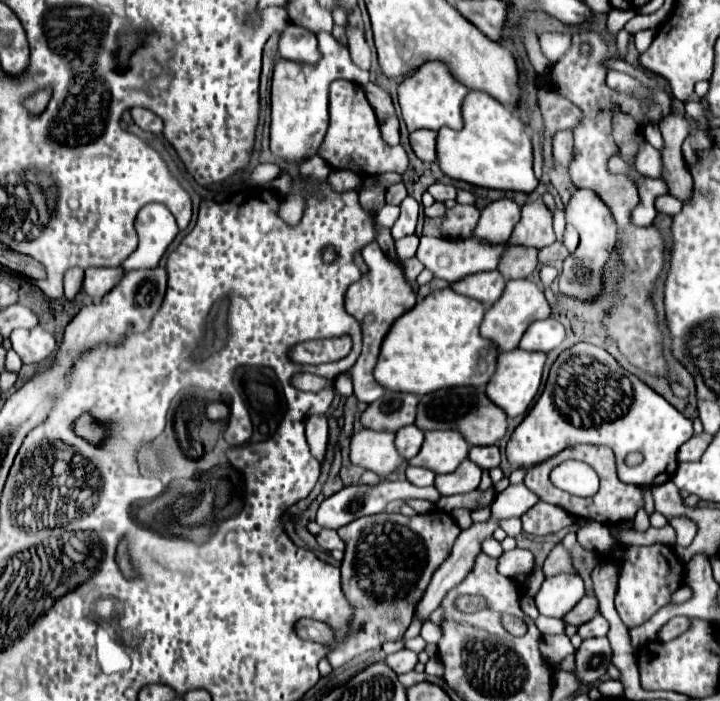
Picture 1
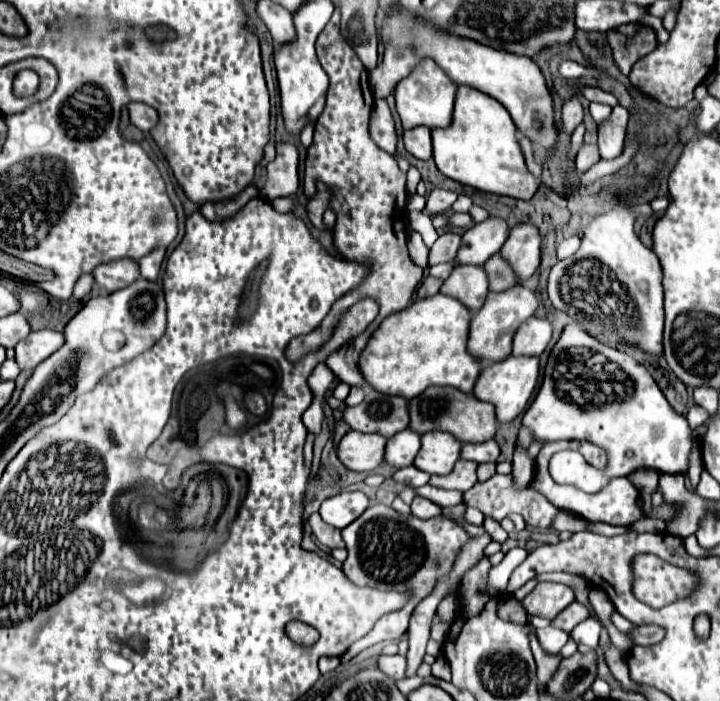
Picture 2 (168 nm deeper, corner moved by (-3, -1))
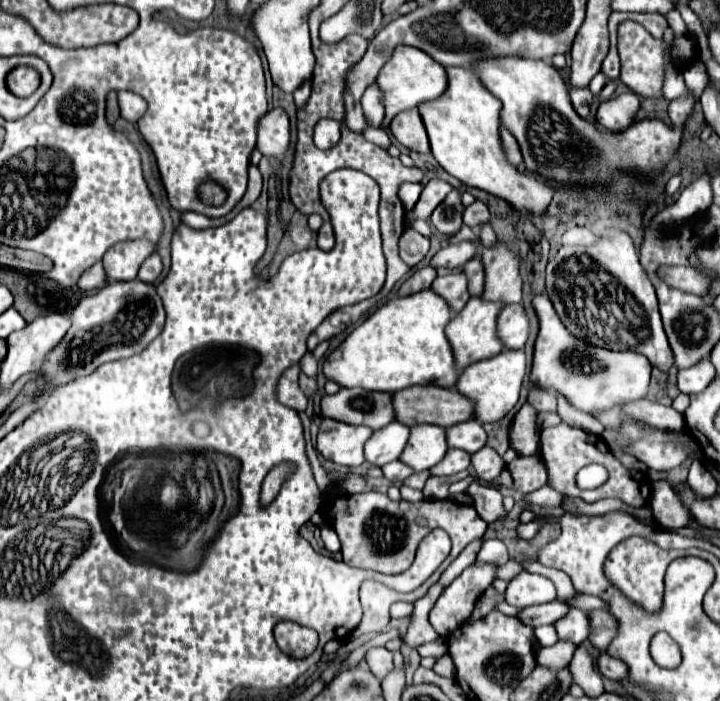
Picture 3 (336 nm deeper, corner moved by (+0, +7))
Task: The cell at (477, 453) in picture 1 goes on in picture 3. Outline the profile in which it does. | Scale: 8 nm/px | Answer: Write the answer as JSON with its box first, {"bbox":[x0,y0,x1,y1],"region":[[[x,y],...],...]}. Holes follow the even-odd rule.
{"bbox":[447,421,487,453],"region":[[[467,421],[447,429],[447,443],[455,449],[475,453],[487,445],[487,433],[479,421]]]}

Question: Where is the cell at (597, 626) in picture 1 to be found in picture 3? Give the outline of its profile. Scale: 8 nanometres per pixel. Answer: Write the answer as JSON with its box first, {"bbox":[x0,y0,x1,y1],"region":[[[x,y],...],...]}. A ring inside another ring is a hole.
{"bbox":[555,609,591,645],"region":[[[571,609],[571,613],[567,613],[567,617],[563,617],[563,621],[555,623],[559,639],[571,641],[575,645],[583,643],[589,637],[589,627],[591,627],[589,617],[581,609]]]}

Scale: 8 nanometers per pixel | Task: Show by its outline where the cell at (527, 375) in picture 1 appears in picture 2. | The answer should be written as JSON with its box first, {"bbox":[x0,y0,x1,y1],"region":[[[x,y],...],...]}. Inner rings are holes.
{"bbox":[474,357,538,423],"region":[[[506,357],[504,361],[486,365],[474,385],[474,397],[488,401],[496,409],[498,423],[510,423],[526,409],[526,403],[538,383],[538,357]]]}

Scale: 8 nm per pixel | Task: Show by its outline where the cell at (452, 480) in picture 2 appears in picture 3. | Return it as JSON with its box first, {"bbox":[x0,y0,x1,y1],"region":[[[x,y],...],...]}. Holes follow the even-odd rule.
{"bbox":[431,449,471,475],"region":[[[449,449],[447,457],[443,457],[443,461],[435,467],[431,467],[431,475],[455,475],[463,469],[467,469],[471,465],[471,455],[461,451],[461,449]]]}

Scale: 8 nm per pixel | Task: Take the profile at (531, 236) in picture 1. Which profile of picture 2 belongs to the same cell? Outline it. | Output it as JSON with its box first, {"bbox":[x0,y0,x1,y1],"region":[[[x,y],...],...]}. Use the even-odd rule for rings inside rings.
{"bbox":[500,225,540,285],"region":[[[516,225],[506,239],[506,245],[500,249],[506,255],[506,261],[514,265],[514,273],[518,273],[518,283],[522,285],[526,279],[534,275],[540,265],[540,233],[534,225]]]}

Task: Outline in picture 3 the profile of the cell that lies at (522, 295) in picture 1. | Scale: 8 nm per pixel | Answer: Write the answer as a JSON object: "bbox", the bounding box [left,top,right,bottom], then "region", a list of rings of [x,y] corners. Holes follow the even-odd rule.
{"bbox":[447,297,505,369],"region":[[[471,297],[463,307],[463,311],[459,311],[451,319],[451,325],[447,327],[447,339],[455,349],[455,361],[459,361],[463,369],[479,359],[489,359],[503,351],[503,343],[497,337],[497,317],[503,307],[505,303],[499,303],[499,301],[485,301],[483,297]]]}

